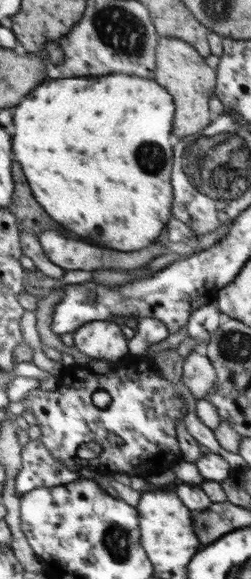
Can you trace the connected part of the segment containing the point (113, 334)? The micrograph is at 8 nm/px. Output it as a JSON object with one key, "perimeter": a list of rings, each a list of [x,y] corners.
{"perimeter":[[[121,321],[85,323],[74,333],[73,341],[80,352],[97,359],[120,362],[130,352]]]}

